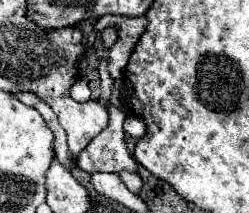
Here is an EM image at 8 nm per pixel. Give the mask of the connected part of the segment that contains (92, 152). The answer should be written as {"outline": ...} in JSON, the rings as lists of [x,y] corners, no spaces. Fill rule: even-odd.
{"outline":[[[116,106],[110,108],[110,124],[78,154],[78,168],[82,172],[122,172],[130,170],[136,172],[138,164],[128,154],[124,144],[124,124],[126,114],[120,112]]]}

